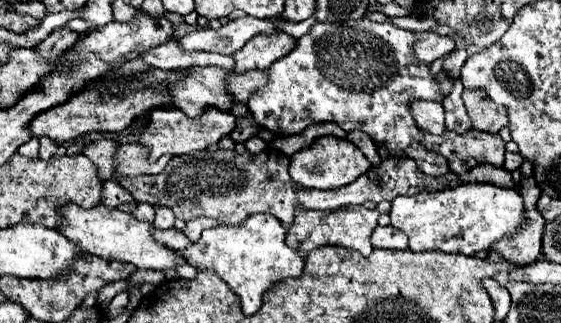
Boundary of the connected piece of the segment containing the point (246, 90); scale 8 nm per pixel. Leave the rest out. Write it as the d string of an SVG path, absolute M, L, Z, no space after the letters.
M247 71L247 73L229 73L227 77L227 91L233 95L235 101L247 103L249 97L263 85L267 85L269 77L267 71Z

